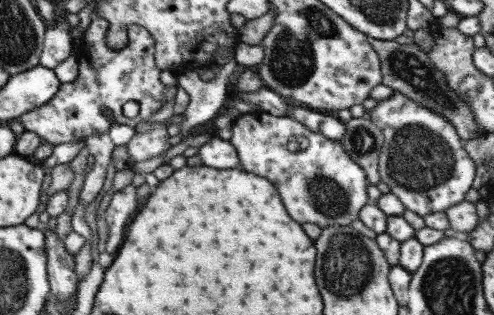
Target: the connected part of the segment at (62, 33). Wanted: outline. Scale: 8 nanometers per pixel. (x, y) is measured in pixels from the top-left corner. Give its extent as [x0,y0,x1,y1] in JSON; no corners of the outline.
[39,21,74,70]

